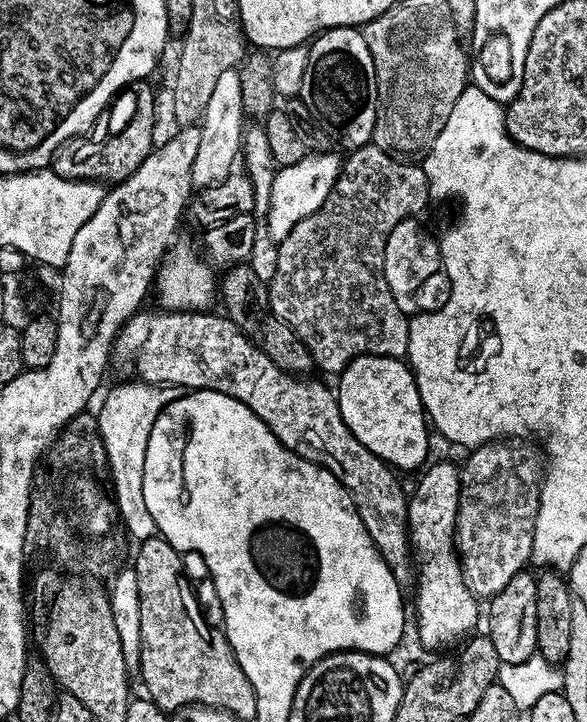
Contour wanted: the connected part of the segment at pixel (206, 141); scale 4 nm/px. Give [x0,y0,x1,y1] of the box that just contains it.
[192,68,246,189]

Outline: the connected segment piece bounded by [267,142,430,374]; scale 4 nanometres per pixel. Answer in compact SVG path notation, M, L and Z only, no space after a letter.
M371 142L349 151L347 156L341 165L340 176L334 182L330 194L327 195L326 202L322 202L322 206L318 206L314 214L310 215L310 217L302 218L292 228L287 238L279 241L277 273L274 274L273 280L267 283L271 315L282 318L282 322L289 324L294 330L294 334L298 334L298 338L302 338L302 342L306 342L306 346L312 355L313 365L317 369L320 367L322 371L333 372L333 374L341 373L352 359L358 358L360 355L407 357L409 317L400 311L400 307L396 305L394 298L390 294L390 290L386 286L386 278L384 277L384 251L386 250L386 238L390 238L390 230L394 230L394 226L398 226L398 222L420 214L416 212L422 211L427 204L430 204L428 179L423 167L419 163L401 162L393 153L383 152L382 149L376 147Z

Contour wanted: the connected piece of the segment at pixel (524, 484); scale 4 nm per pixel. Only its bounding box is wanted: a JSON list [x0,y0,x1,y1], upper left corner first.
[455,438,546,598]

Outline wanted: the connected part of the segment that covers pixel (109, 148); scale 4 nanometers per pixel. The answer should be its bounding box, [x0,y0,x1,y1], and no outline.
[51,79,158,182]

